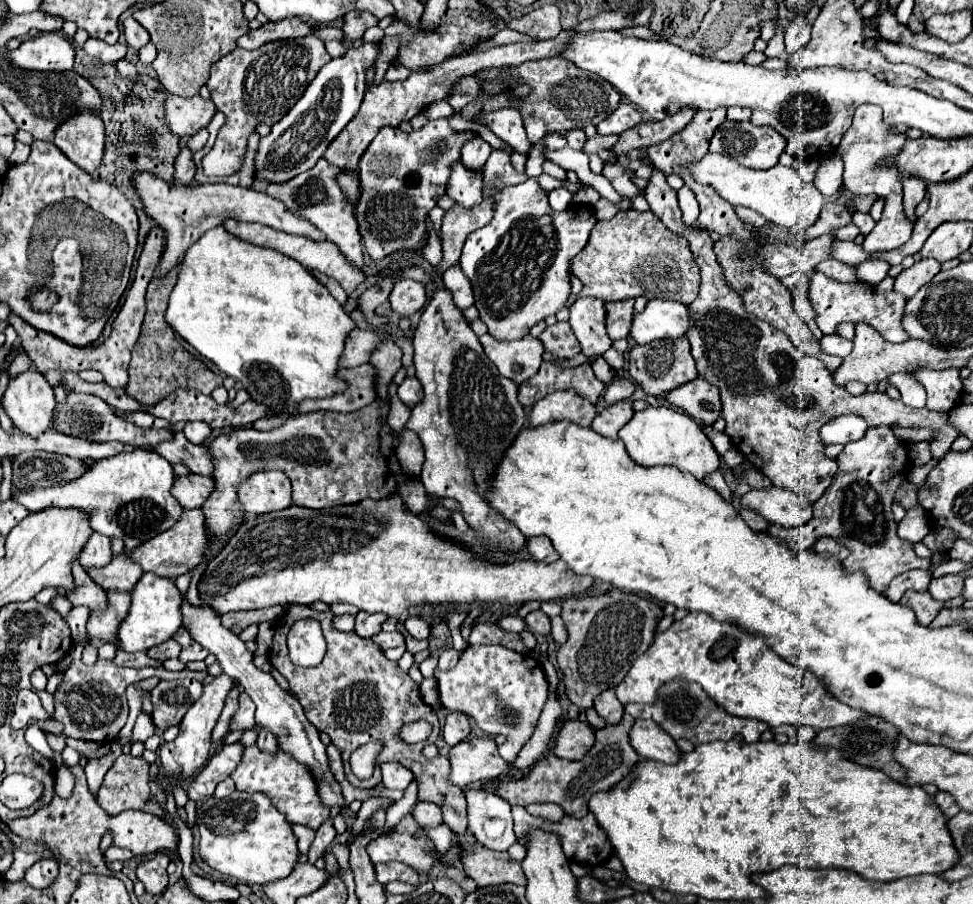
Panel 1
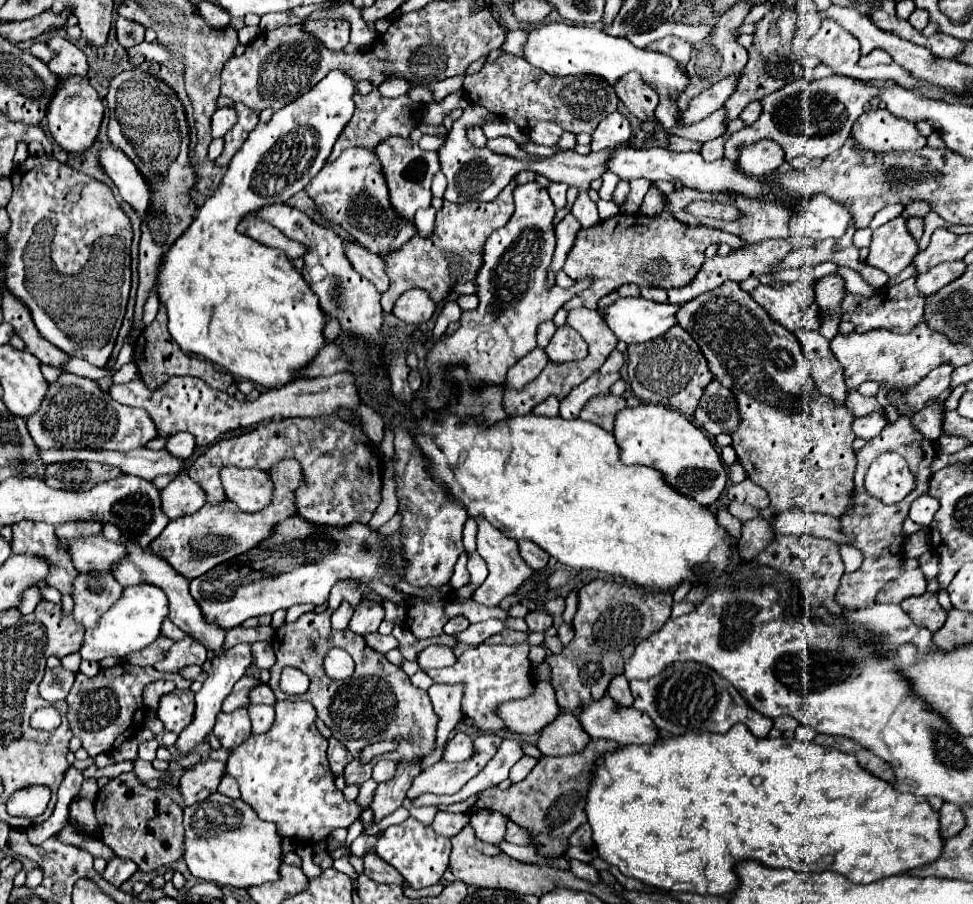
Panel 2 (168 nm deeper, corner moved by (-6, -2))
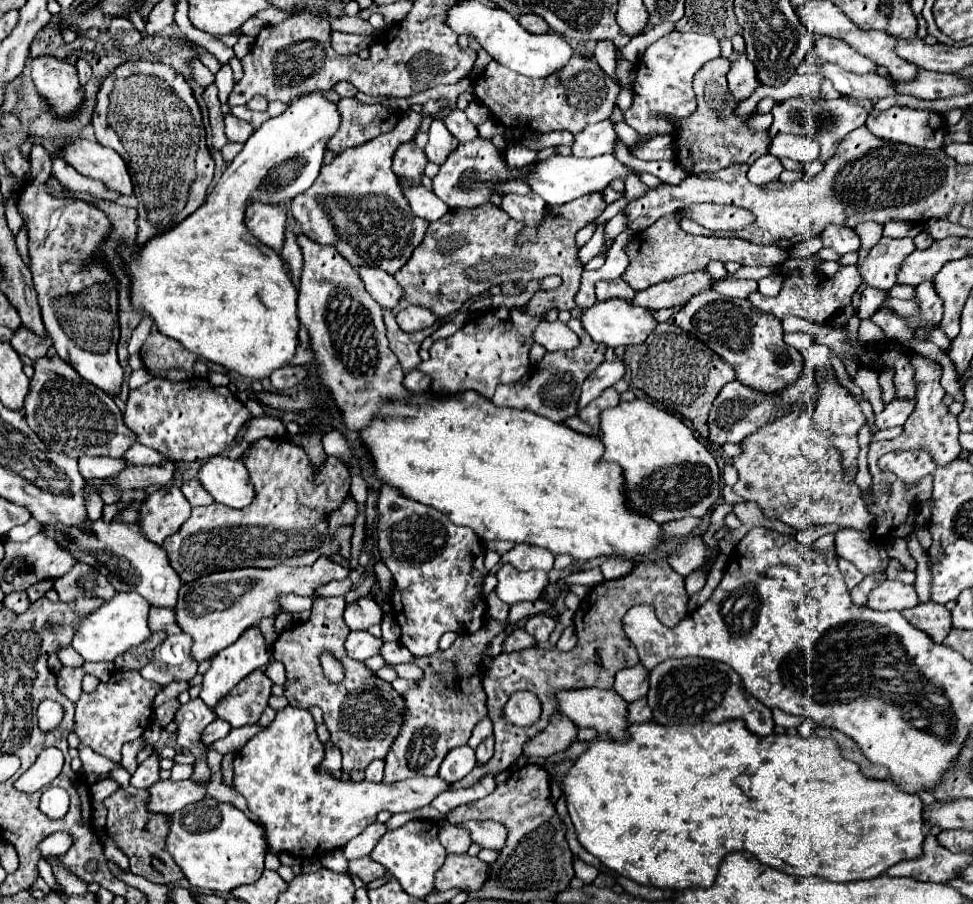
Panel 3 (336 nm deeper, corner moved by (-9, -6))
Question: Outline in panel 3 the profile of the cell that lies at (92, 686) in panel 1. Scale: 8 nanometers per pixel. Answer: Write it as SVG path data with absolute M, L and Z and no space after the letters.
M119 671L119 679L111 677L107 683L99 683L93 693L83 691L75 711L77 737L99 755L121 761L121 747L127 741L139 739L151 725L151 701L161 689L161 685L143 679L139 671Z

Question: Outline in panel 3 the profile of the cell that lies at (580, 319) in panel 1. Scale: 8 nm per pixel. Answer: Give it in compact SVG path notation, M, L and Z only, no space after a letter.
M571 319L569 329L575 331L581 339L579 349L567 351L567 353L547 353L543 361L539 361L535 365L535 369L529 369L525 373L525 377L521 377L517 383L511 385L499 385L495 395L493 395L493 405L495 407L513 407L513 409L525 409L525 411L533 411L537 415L543 415L551 421L565 421L567 417L575 415L575 405L581 393L581 385L585 381L585 377L589 377L603 361L605 361L605 349L607 345L599 345L595 341L591 341L591 337L587 337L587 331L583 329L579 319Z

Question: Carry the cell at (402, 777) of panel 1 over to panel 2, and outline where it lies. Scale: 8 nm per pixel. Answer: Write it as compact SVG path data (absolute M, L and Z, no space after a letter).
M380 759L376 765L374 765L374 771L372 771L372 779L376 783L382 783L382 781L388 781L396 775L396 763L394 761L384 761Z

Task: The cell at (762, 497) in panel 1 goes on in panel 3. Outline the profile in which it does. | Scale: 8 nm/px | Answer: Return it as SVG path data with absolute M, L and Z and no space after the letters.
M841 527L835 533L835 553L857 565L859 571L863 571L865 575L885 573L889 563L887 551L881 545L877 545L871 535L851 527Z

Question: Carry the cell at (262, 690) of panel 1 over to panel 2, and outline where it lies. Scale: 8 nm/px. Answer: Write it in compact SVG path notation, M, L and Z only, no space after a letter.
M126 541L126 557L124 561L116 563L112 569L110 569L112 575L116 575L116 581L122 585L122 587L132 587L132 585L138 585L138 583L150 583L150 585L156 585L158 589L162 589L168 597L168 607L170 607L170 621L180 627L186 635L194 637L196 641L200 641L206 649L214 649L218 655L224 653L222 649L222 641L224 641L224 635L226 631L220 629L218 625L214 623L206 623L200 607L196 605L196 601L192 599L192 595L188 593L188 581L184 581L184 577L180 577L180 573L176 573L168 561L164 561L160 555L152 553L150 549L144 549L142 545L132 545L132 541Z

